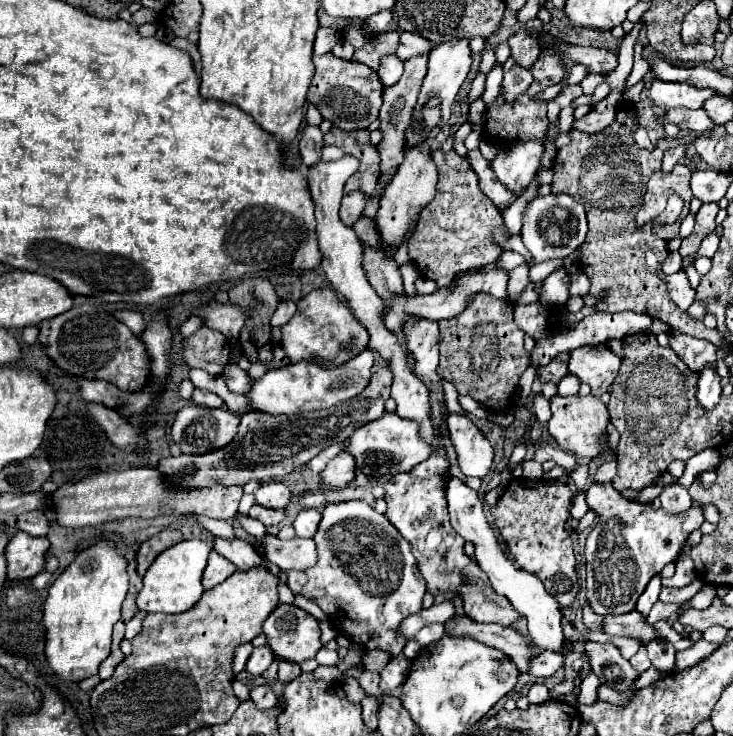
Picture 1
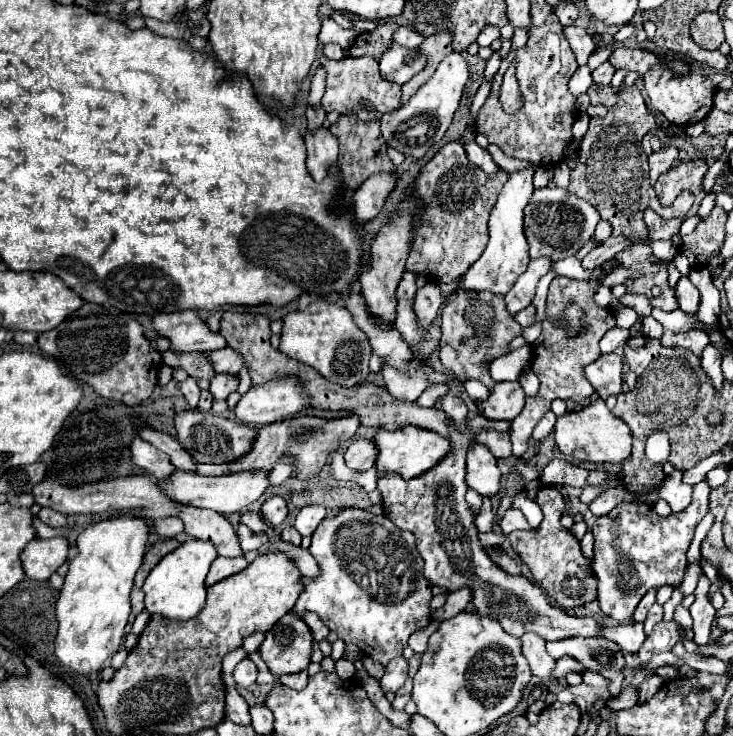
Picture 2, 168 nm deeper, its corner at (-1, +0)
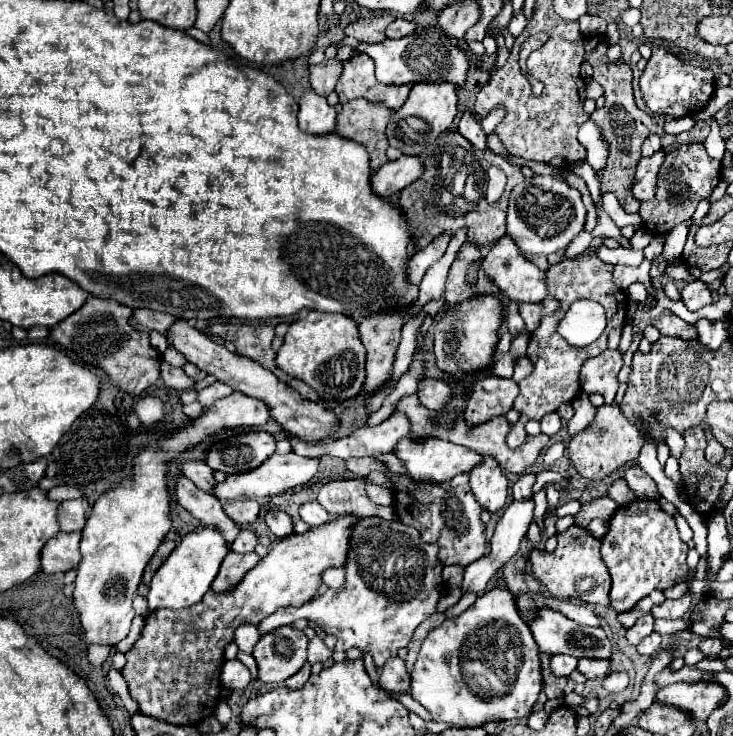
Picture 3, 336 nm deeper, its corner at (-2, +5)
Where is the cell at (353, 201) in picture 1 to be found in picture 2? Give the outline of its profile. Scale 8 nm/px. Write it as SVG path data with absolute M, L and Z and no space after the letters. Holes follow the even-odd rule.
M375 173L371 175L353 195L353 213L359 223L371 221L383 207L389 193L395 189L397 173Z

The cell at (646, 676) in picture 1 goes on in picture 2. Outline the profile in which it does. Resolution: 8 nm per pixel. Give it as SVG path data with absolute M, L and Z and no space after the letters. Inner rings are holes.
M627 689L617 699L611 699L607 703L607 707L611 707L611 709L625 709L625 707L633 707L635 703L637 703L637 691L635 689Z

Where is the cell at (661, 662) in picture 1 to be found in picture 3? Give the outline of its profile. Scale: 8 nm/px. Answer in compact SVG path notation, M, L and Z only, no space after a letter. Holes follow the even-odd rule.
M652 632L650 636L646 636L638 646L638 652L640 654L646 654L646 656L654 656L660 648L662 648L662 634L658 632Z

